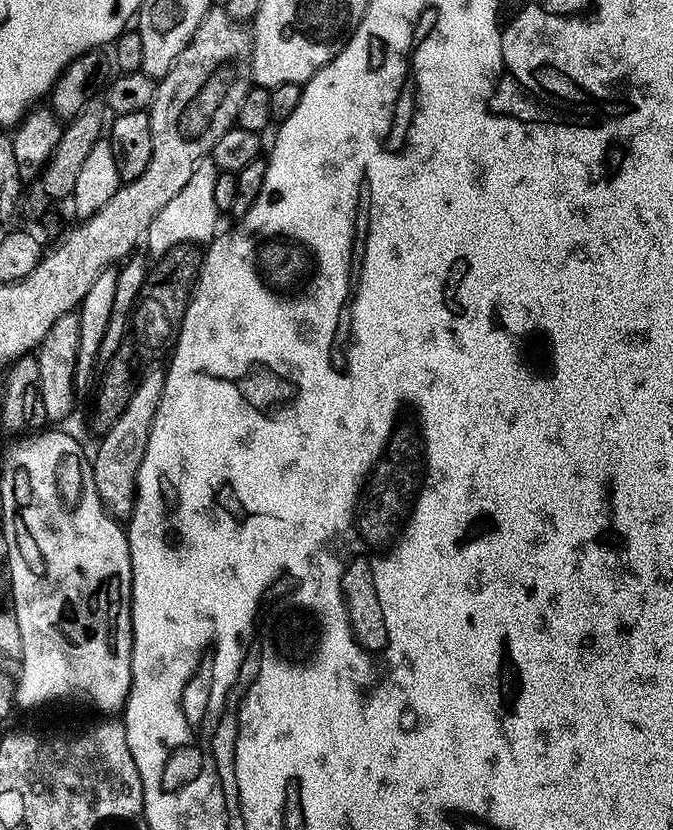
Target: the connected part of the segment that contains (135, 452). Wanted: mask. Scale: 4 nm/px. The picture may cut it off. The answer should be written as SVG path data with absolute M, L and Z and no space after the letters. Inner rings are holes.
M149 367L148 373L140 380L138 390L134 390L134 398L130 398L130 406L122 410L122 418L118 418L118 422L110 426L108 433L99 437L100 445L96 448L96 456L94 452L91 457L94 486L102 498L104 509L121 522L127 521L132 515L132 507L136 504L136 479L142 466L142 458L146 454L150 426L162 398L164 374L163 367Z

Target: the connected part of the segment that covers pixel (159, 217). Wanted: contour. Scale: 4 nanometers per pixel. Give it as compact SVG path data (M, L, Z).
M210 156L200 159L189 181L182 186L182 190L155 215L148 227L146 237L146 245L148 244L151 250L149 253L153 257L159 258L177 246L206 244L215 237L220 211L214 200L214 188L216 188L219 173L216 163Z

